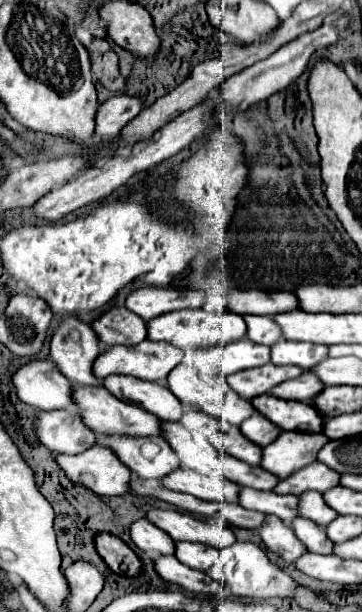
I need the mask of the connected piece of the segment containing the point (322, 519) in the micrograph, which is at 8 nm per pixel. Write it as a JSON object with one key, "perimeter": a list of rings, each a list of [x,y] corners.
{"perimeter":[[[305,491],[299,495],[297,515],[315,521],[321,527],[325,527],[329,521],[333,521],[337,517],[337,513],[333,509],[329,509],[329,505],[325,505],[321,493],[317,493],[317,491]]]}

